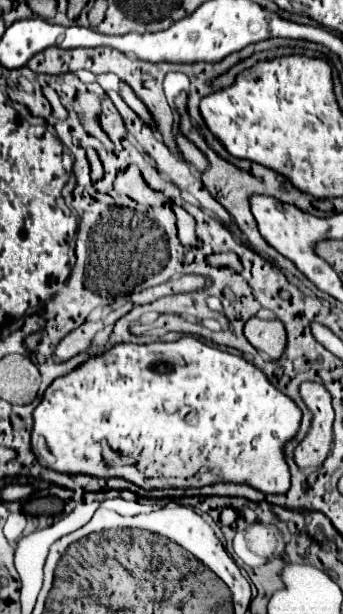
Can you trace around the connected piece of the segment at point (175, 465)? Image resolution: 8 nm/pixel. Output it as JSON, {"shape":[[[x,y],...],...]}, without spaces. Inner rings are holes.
{"shape":[[[186,335],[174,343],[120,343],[102,357],[58,377],[34,411],[32,449],[44,467],[62,473],[122,477],[142,489],[186,489],[232,481],[248,483],[264,493],[286,493],[290,471],[282,447],[296,435],[300,417],[298,405],[274,389],[258,367]]]}

